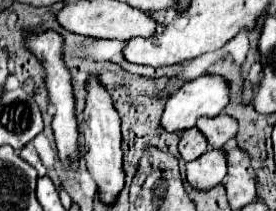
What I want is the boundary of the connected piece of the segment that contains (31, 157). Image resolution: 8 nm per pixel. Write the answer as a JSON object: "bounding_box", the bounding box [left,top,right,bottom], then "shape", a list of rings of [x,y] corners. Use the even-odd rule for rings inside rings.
{"bounding_box":[19,143,45,177],"shape":[[[29,143],[27,147],[23,147],[23,149],[19,151],[19,155],[21,155],[29,165],[33,165],[33,167],[37,169],[39,177],[43,177],[43,175],[45,175],[45,167],[43,167],[43,163],[41,163],[41,159],[39,159],[39,155],[37,155],[37,151],[35,151],[33,143]]]}

